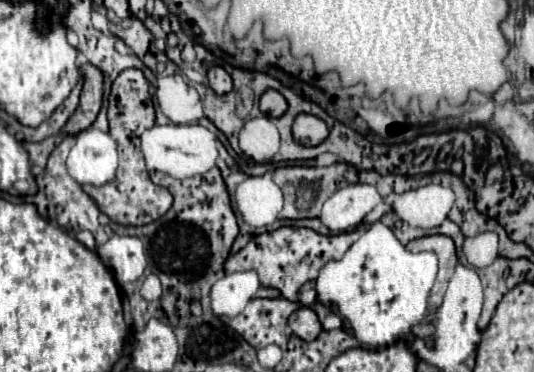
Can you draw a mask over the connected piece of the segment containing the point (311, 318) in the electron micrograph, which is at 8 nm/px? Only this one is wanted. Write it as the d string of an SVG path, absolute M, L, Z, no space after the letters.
M298 308L292 318L288 318L288 324L292 328L292 332L298 338L304 338L306 342L312 342L318 338L318 334L322 332L322 324L318 320L318 314L312 308Z

